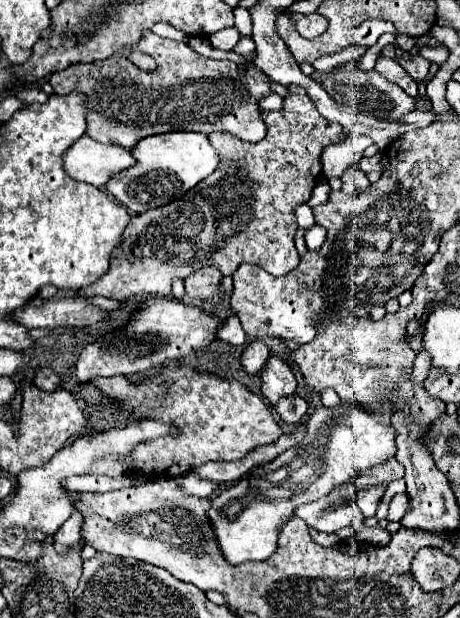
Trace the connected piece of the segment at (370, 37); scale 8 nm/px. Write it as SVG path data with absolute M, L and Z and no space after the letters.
M384 19L364 21L362 25L358 25L354 29L354 43L364 45L364 47L372 47L382 33L396 33L396 29L390 21L384 21Z

